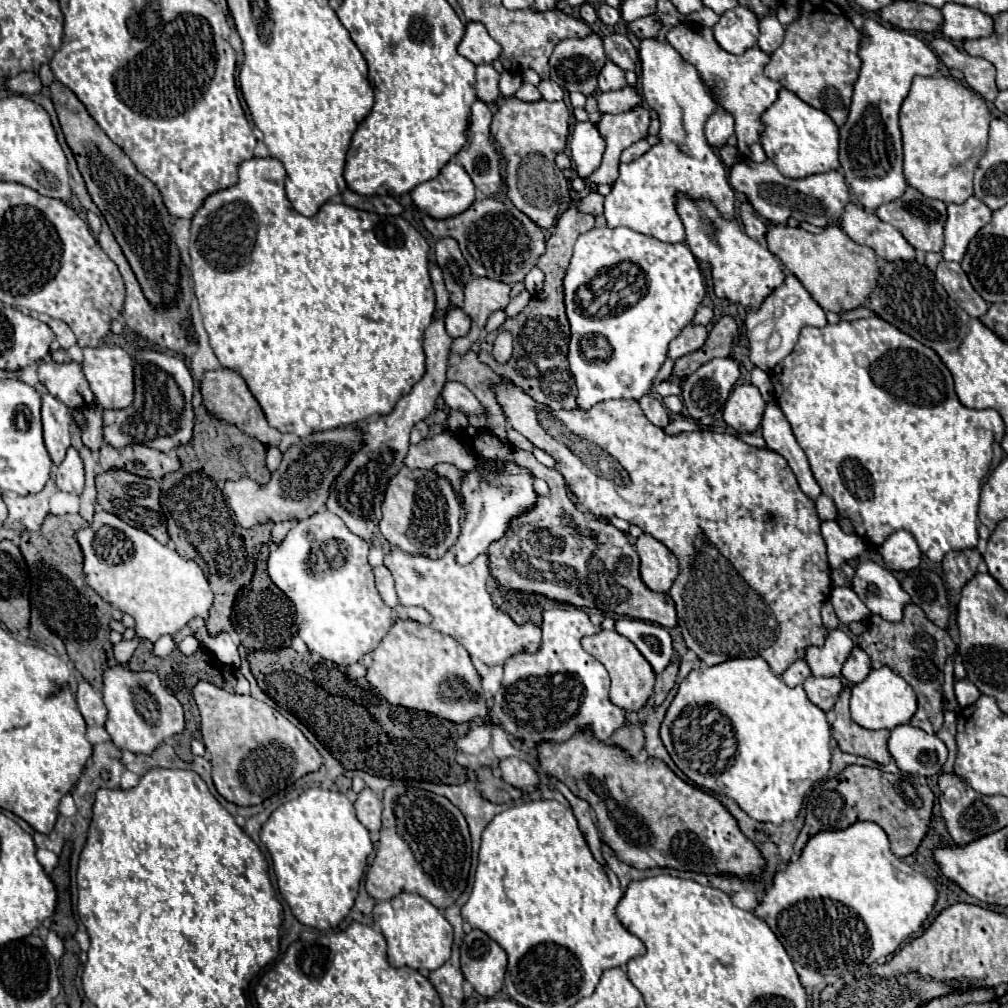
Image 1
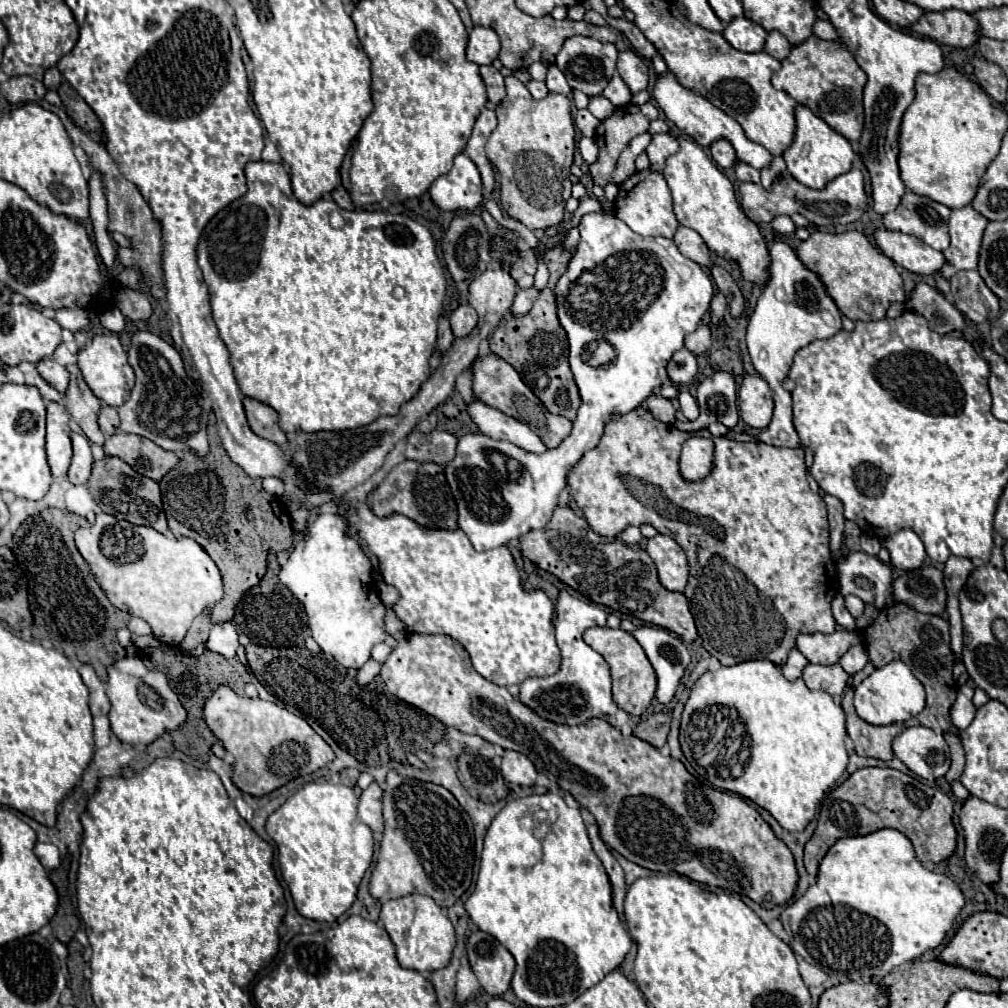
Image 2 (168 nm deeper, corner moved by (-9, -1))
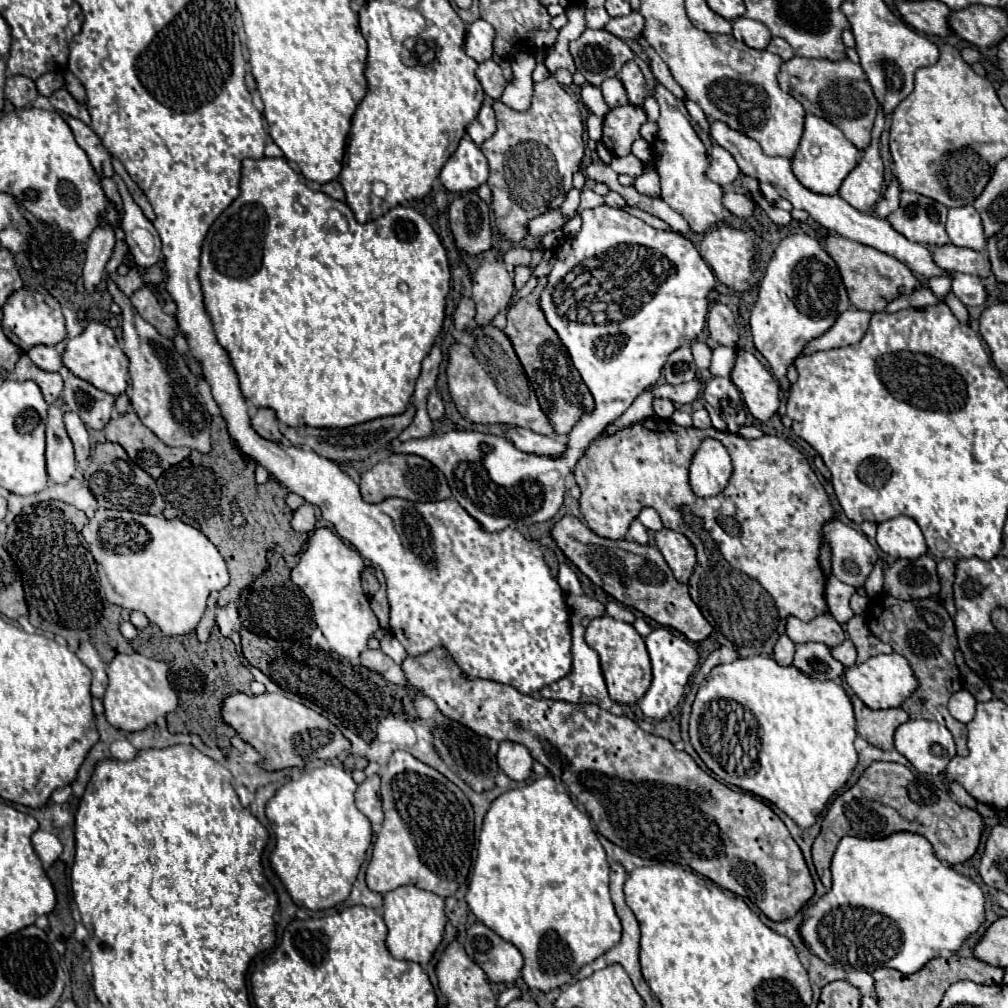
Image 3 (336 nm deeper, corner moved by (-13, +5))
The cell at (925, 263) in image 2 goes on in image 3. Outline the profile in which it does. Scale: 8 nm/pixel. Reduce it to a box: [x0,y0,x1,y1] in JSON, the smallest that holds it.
[931,245,991,277]

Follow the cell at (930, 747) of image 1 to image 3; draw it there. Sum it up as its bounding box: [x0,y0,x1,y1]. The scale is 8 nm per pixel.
[895,719,955,775]

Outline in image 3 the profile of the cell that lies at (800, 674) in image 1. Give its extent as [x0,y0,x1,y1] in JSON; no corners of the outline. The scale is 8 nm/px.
[773,635,795,667]

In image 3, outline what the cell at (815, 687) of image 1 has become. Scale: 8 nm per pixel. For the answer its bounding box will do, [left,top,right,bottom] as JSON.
[793,643,845,681]

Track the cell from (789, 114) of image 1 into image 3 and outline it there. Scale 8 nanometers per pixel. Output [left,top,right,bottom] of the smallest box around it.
[791,115,861,195]

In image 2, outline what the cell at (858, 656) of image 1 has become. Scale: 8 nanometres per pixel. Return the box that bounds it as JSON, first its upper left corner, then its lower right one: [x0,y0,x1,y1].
[839,643,869,675]

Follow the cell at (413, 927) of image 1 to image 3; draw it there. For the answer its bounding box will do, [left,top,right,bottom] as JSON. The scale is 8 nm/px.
[383,885,445,965]

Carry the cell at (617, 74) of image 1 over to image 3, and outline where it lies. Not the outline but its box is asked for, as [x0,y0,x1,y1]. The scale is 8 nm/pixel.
[601,77,629,109]

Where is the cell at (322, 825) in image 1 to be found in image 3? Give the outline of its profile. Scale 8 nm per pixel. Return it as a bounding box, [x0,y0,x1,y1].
[267,765,373,911]

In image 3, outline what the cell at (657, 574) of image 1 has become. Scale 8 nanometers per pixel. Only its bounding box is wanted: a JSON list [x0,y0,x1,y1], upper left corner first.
[655,529,695,583]

